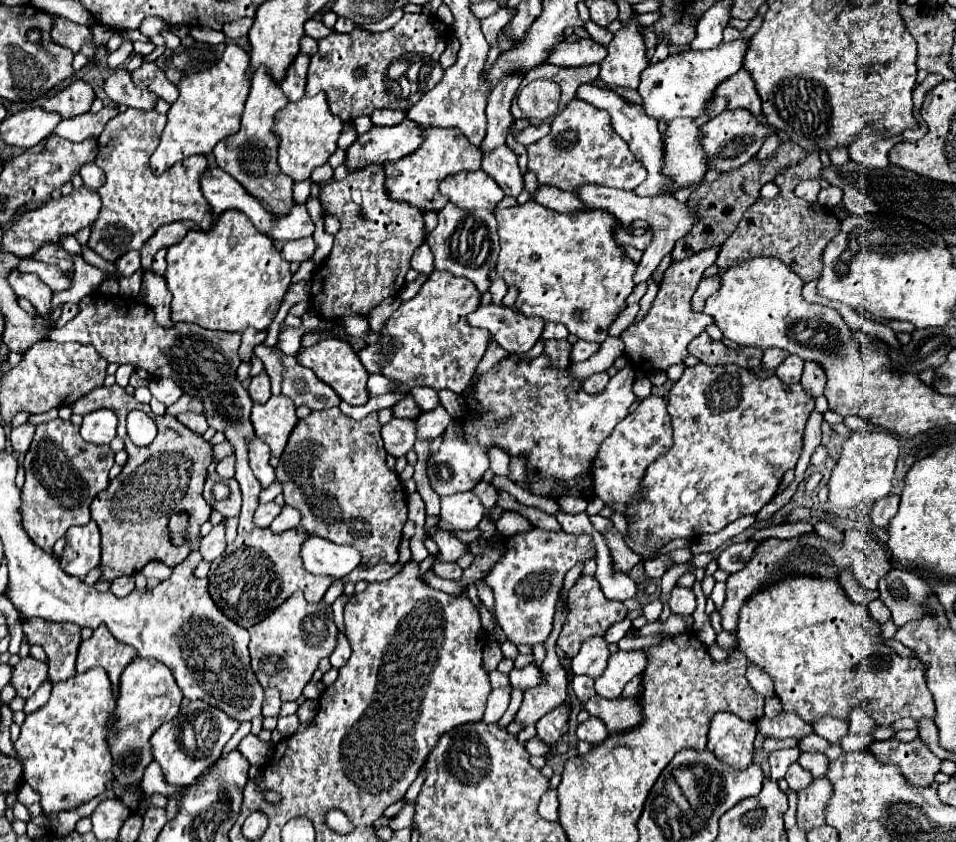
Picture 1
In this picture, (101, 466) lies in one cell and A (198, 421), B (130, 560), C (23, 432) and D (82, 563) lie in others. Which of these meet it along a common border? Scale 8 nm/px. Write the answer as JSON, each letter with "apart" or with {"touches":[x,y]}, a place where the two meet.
{"A":"apart","B":{"touches":[94,498]},"C":{"touches":[31,440]},"D":{"touches":[75,525]}}

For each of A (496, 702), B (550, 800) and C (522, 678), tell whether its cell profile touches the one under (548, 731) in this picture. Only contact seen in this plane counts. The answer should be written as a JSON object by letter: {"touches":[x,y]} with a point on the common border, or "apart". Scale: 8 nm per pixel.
{"A":"apart","B":"apart","C":"apart"}

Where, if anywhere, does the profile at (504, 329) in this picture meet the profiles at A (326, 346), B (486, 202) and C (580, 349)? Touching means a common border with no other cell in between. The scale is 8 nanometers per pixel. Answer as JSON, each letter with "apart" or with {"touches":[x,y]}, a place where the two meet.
{"A":"apart","B":"apart","C":"apart"}

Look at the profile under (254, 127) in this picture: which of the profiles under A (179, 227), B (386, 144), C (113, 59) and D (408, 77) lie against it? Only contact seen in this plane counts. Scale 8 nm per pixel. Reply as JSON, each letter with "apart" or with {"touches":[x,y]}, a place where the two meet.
{"A":"apart","B":"apart","C":"apart","D":{"touches":[283,93]}}

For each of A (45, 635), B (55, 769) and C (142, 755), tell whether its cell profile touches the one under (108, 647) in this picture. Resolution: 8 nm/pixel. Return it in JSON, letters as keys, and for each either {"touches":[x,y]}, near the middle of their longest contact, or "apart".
{"A":{"touches":[76,656]},"B":{"touches":[106,674]},"C":{"touches":[122,672]}}

